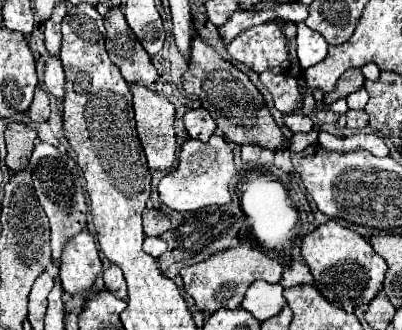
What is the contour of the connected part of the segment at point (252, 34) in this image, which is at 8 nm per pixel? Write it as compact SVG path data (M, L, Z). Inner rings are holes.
M264 23L242 31L226 49L232 59L244 63L256 73L284 73L288 63L286 37L276 23Z

